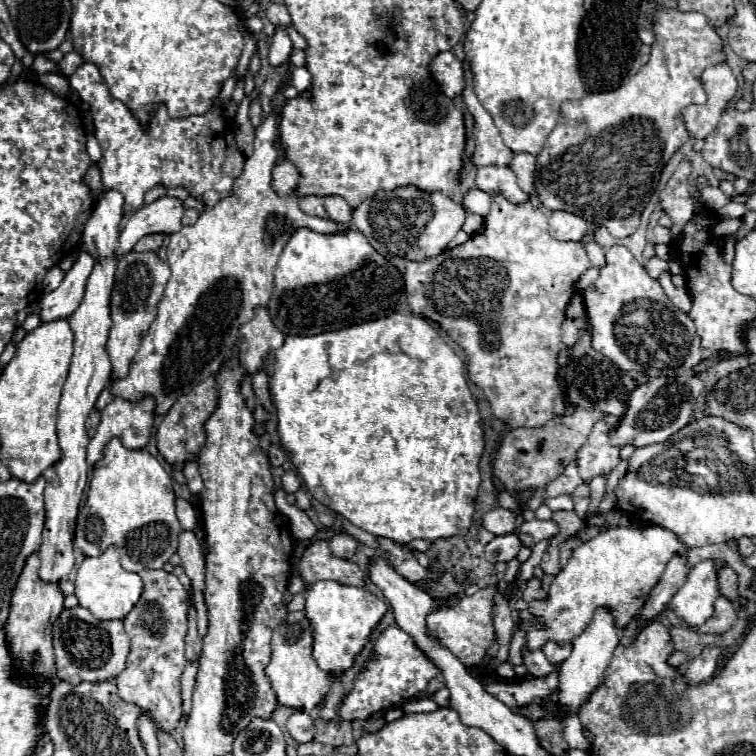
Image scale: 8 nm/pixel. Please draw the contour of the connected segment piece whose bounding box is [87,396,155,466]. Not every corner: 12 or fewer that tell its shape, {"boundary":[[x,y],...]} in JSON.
{"boundary":[[115,398],[87,446],[89,466],[105,444],[119,438],[145,448],[153,430],[155,400]]}

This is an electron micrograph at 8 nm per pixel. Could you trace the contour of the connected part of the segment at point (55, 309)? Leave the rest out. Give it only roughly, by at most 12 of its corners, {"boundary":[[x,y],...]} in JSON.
{"boundary":[[81,250],[59,288],[41,296],[41,322],[69,318],[95,264]]}

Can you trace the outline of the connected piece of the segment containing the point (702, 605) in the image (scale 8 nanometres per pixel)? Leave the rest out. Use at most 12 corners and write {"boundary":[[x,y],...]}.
{"boundary":[[713,560],[691,568],[671,608],[689,626],[713,616],[719,596]]}

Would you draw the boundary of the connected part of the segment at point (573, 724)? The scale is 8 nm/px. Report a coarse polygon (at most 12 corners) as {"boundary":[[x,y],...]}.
{"boundary":[[577,714],[565,720],[565,740],[569,748],[585,752],[591,748],[583,736]]}

